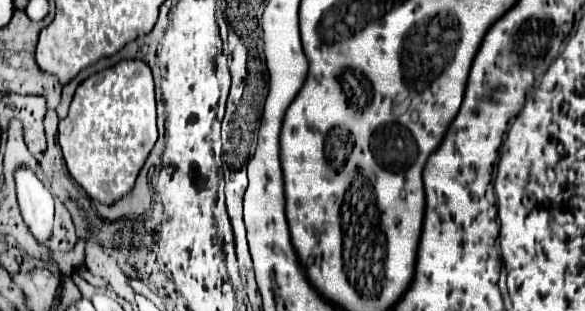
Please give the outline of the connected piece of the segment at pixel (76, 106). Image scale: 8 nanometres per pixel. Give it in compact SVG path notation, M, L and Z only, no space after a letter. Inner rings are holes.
M121 61L85 79L73 97L69 115L59 121L59 145L69 175L85 193L113 205L125 197L157 141L153 75L143 61Z

